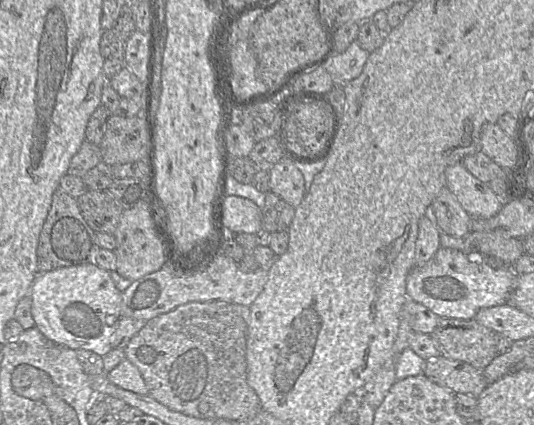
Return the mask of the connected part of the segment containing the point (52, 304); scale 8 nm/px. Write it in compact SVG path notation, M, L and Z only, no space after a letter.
M87 263L70 267L62 267L39 274L37 266L37 277L35 278L33 284L31 285L29 295L32 300L31 314L35 321L35 326L50 341L54 342L57 345L66 346L74 350L78 349L90 350L101 356L104 356L112 349L111 336L117 329L119 319L121 318L122 292L116 288L109 271L100 268L95 263Z

